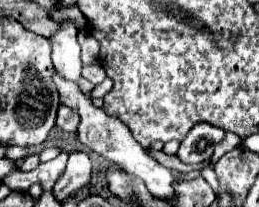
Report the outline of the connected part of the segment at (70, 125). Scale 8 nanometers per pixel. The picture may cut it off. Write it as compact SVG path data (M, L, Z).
M59 107L57 111L57 127L63 129L63 131L71 131L75 133L77 127L79 127L79 115L75 111L71 111L69 107Z

